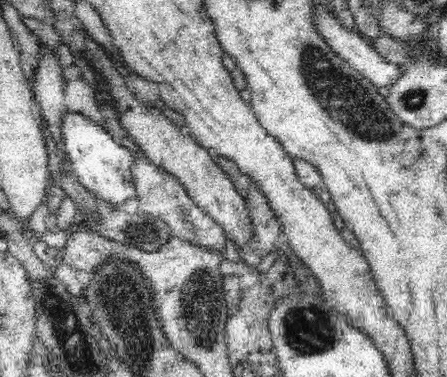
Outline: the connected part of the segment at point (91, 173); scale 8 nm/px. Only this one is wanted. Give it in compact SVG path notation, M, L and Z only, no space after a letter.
M67 108L62 110L58 125L61 128L63 150L69 157L73 174L86 190L92 192L95 198L104 198L106 202L114 203L116 210L122 210L122 204L137 198L135 186L129 174L135 154L128 151L124 145L117 144L104 127L93 124L92 120L81 112Z

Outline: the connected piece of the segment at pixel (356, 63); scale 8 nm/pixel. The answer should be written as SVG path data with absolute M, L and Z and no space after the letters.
M318 2L315 4L313 10L313 26L315 26L315 29L325 38L326 44L328 44L333 52L336 52L342 60L345 60L354 70L360 72L360 74L365 76L370 82L373 82L377 87L390 86L390 82L392 82L398 74L401 74L401 70L398 69L398 64L383 60L382 56L374 52L374 49L365 36L357 30L349 29L337 18L330 15L326 9L326 5Z

